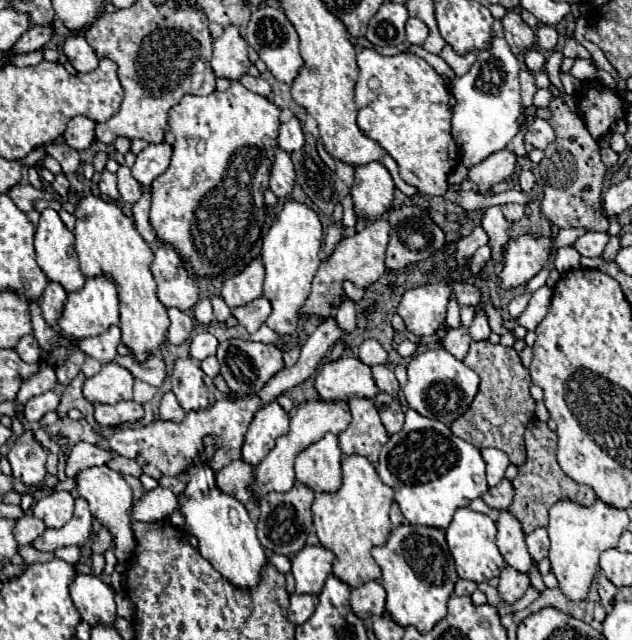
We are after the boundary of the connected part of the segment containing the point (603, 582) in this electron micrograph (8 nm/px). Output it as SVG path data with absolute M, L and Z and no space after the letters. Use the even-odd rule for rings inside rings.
M598 573L598 575L596 575L596 581L598 581L598 593L600 593L600 599L602 599L602 603L608 607L608 605L612 603L614 595L616 595L616 587L614 587L614 583L612 583L610 579L606 579L604 573Z

